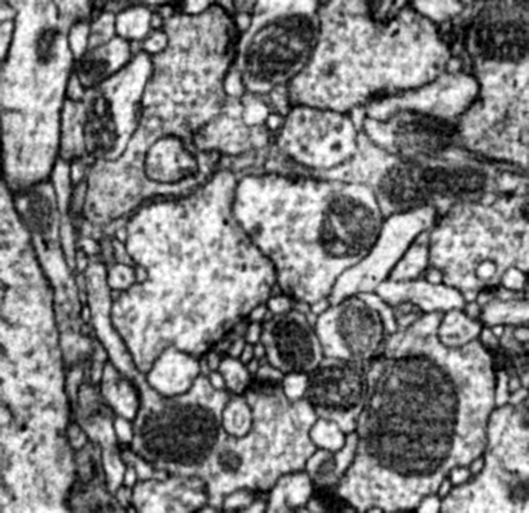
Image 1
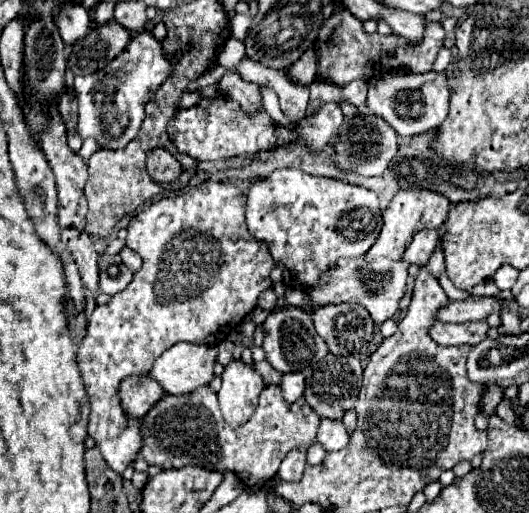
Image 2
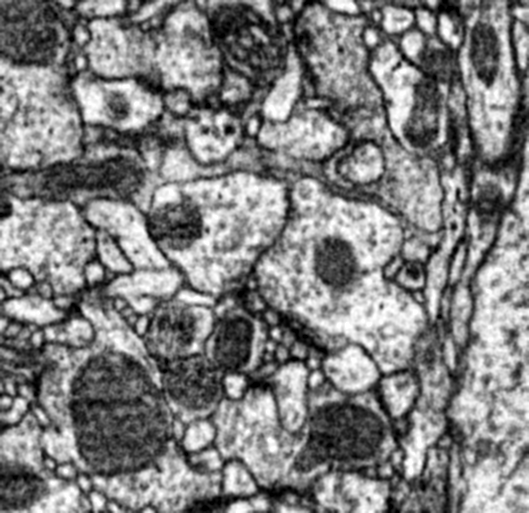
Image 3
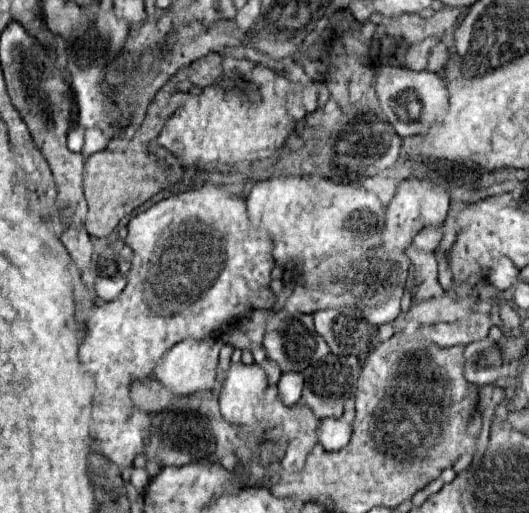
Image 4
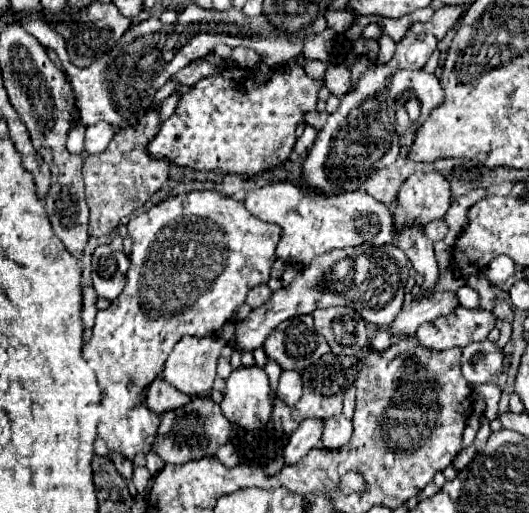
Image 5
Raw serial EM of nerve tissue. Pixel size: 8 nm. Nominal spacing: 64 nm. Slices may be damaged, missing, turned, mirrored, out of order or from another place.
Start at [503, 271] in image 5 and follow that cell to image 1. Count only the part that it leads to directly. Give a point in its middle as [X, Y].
[515, 280]

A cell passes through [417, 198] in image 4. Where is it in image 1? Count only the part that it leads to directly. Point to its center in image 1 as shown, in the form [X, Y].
[400, 230]

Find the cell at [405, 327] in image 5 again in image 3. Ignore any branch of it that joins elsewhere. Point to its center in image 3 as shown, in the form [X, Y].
[36, 309]

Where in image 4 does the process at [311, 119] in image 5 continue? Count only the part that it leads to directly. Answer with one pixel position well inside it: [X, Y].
[295, 107]

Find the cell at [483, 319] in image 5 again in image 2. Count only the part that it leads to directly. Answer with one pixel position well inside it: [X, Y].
[469, 333]

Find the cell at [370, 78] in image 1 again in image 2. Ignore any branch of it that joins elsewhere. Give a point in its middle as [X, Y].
[345, 52]

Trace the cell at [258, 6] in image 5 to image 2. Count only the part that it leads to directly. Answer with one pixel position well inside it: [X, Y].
[240, 24]

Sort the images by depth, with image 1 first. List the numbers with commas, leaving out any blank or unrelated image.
1, 3, 2, 4, 5

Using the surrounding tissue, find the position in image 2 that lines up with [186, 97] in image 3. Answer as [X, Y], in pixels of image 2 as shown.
[342, 97]

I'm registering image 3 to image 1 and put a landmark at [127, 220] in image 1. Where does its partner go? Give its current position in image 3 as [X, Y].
[401, 220]

